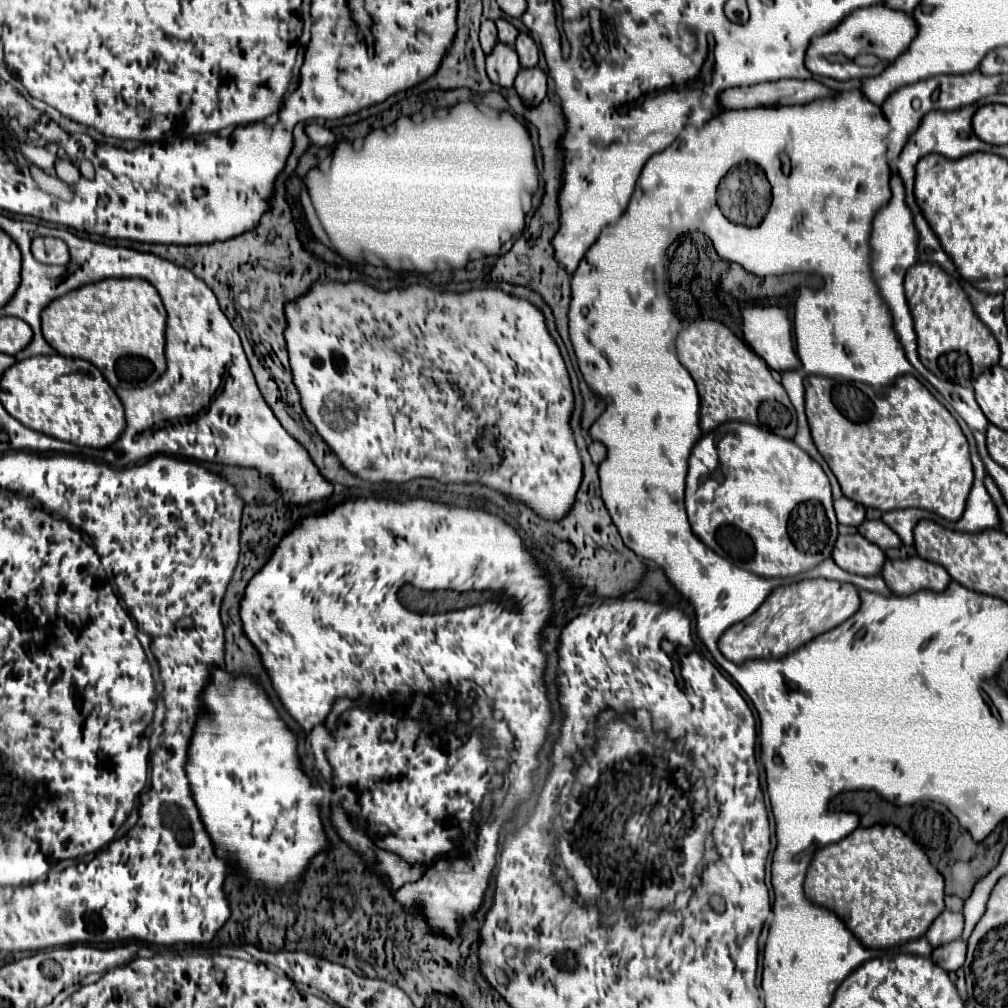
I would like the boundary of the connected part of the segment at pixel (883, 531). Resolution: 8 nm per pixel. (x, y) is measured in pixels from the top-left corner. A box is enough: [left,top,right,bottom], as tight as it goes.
[859,520,901,548]

